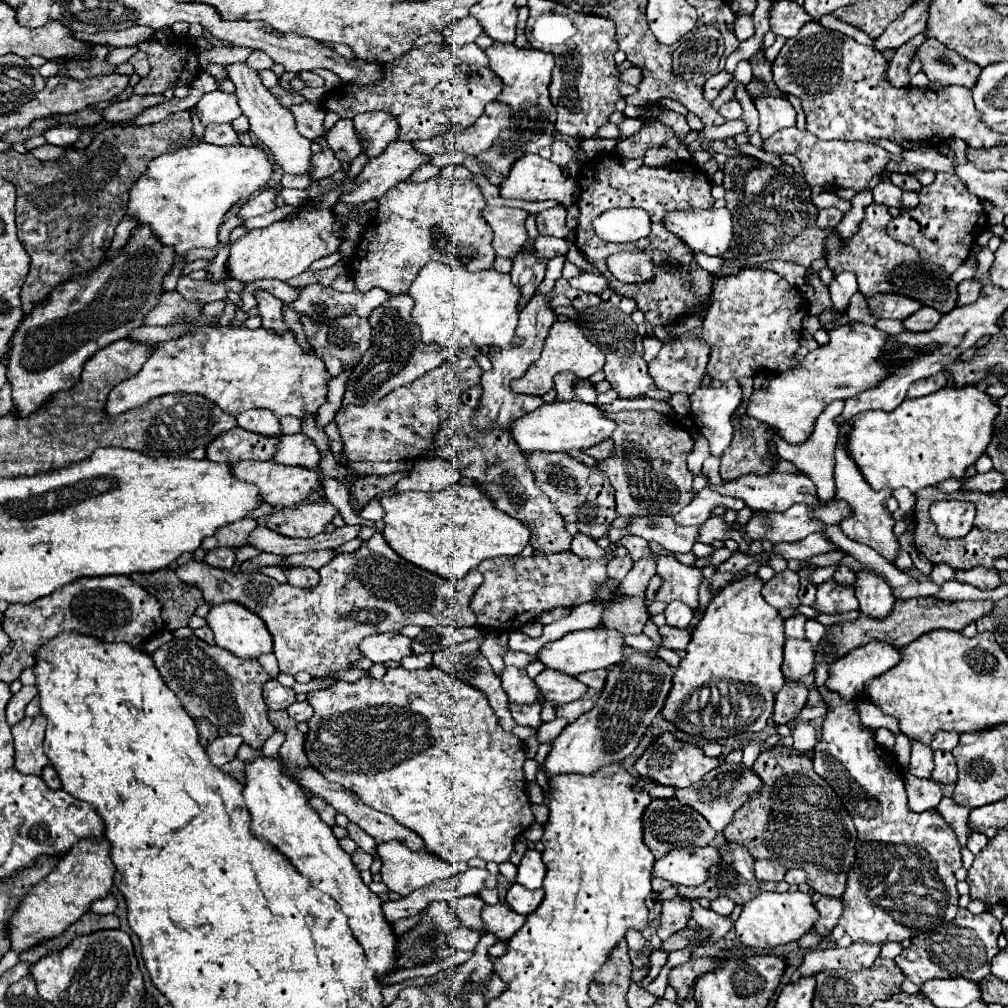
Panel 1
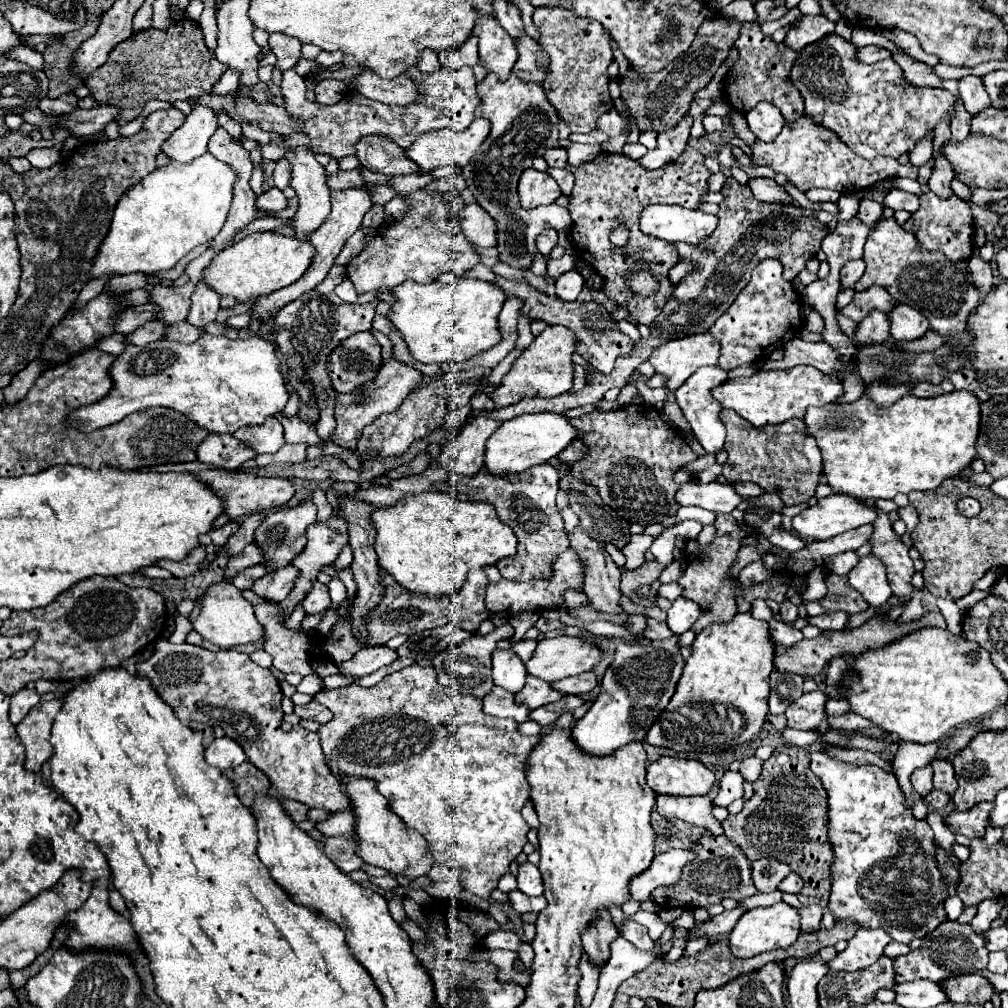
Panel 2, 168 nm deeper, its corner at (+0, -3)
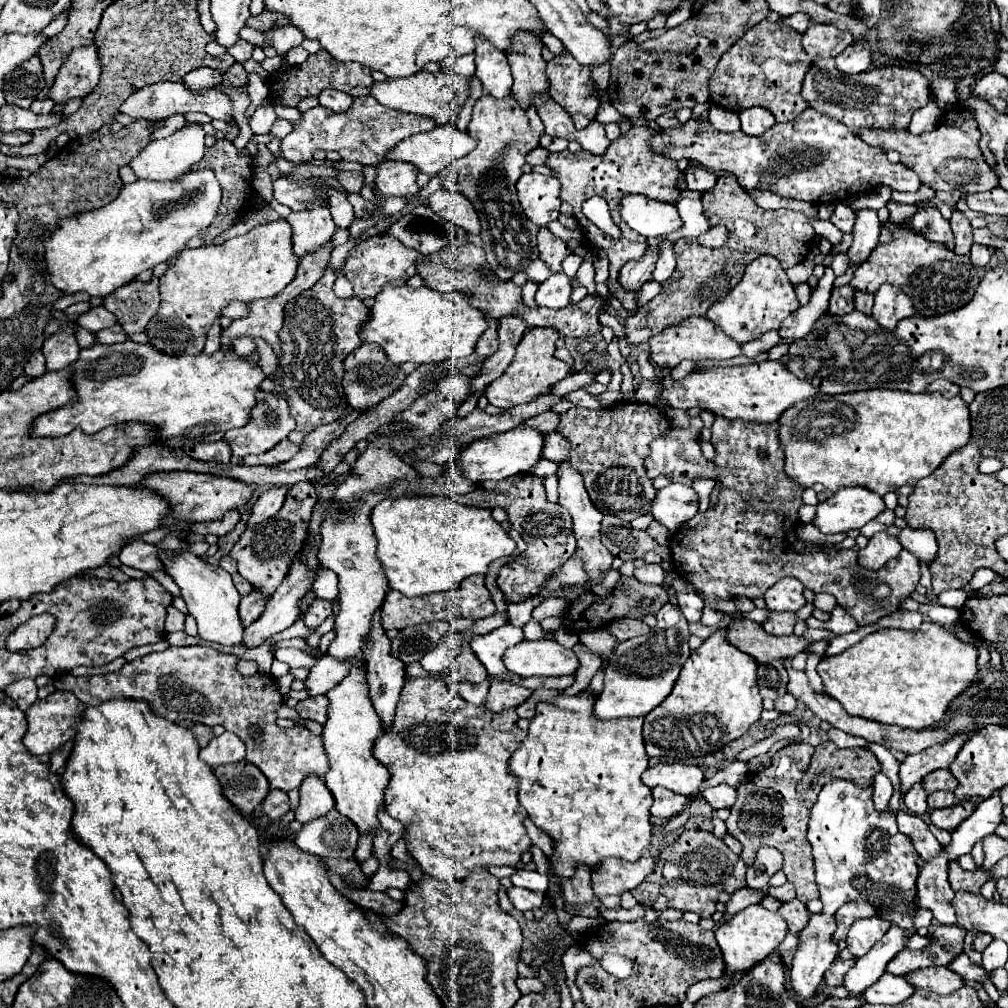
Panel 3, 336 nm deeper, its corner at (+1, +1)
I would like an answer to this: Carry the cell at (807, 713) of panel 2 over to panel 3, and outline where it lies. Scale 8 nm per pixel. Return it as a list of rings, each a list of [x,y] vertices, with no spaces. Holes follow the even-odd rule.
[[[785,694],[785,696],[779,696],[775,700],[775,710],[779,712],[793,712],[797,708],[797,700],[791,696],[791,694]]]

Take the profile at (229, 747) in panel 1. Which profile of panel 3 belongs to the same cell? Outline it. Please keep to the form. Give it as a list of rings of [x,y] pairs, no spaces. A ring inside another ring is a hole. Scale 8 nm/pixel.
[[[223,732],[221,736],[213,738],[205,748],[201,748],[199,756],[211,766],[217,768],[221,764],[231,764],[239,762],[245,758],[245,744],[241,742],[239,736],[231,732]]]

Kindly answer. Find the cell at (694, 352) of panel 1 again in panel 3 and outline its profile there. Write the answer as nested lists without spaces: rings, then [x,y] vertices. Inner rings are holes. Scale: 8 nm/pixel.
[[[693,316],[691,320],[685,320],[683,324],[665,328],[659,336],[653,336],[649,346],[651,346],[653,362],[665,370],[675,368],[683,360],[693,360],[693,362],[727,360],[727,358],[735,358],[741,354],[741,346],[735,340],[731,340],[723,330],[719,330],[715,324],[711,324],[709,318],[701,318],[701,316]]]

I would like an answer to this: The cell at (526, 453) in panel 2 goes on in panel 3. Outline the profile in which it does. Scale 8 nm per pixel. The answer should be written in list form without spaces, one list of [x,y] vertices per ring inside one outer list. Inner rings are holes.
[[[517,426],[513,430],[501,432],[501,434],[493,434],[487,438],[479,438],[473,440],[463,454],[457,454],[451,462],[461,466],[461,472],[475,484],[475,482],[483,482],[483,480],[503,480],[509,478],[513,474],[521,474],[521,472],[531,472],[531,468],[539,462],[541,458],[541,450],[545,444],[545,434],[533,426]]]

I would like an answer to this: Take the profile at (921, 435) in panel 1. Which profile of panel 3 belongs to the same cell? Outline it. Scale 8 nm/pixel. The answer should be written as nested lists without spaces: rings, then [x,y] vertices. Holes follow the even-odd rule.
[[[877,388],[877,390],[867,390],[867,392],[855,392],[855,394],[819,394],[813,396],[811,400],[803,400],[791,408],[787,408],[787,412],[783,412],[783,416],[779,418],[779,436],[783,436],[783,446],[785,446],[785,472],[787,476],[791,476],[795,482],[811,488],[815,482],[823,484],[829,492],[837,492],[837,488],[841,486],[863,486],[869,488],[873,492],[877,492],[879,496],[885,496],[887,492],[895,492],[899,486],[903,484],[917,484],[921,478],[933,474],[935,468],[939,468],[939,464],[953,452],[957,452],[959,448],[963,448],[969,440],[971,440],[971,416],[969,416],[969,406],[961,396],[955,398],[945,398],[943,394],[911,394],[911,392],[903,392],[903,390],[887,390],[887,388]]]

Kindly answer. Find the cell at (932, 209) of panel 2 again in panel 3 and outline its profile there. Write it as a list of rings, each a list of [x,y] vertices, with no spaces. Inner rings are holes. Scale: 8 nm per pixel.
[[[937,206],[919,208],[917,214],[911,220],[907,220],[907,226],[913,232],[919,232],[919,234],[923,234],[925,238],[929,238],[933,242],[945,244],[949,250],[955,248],[953,230],[949,226],[949,220],[943,218],[943,214],[941,214],[941,210]]]

